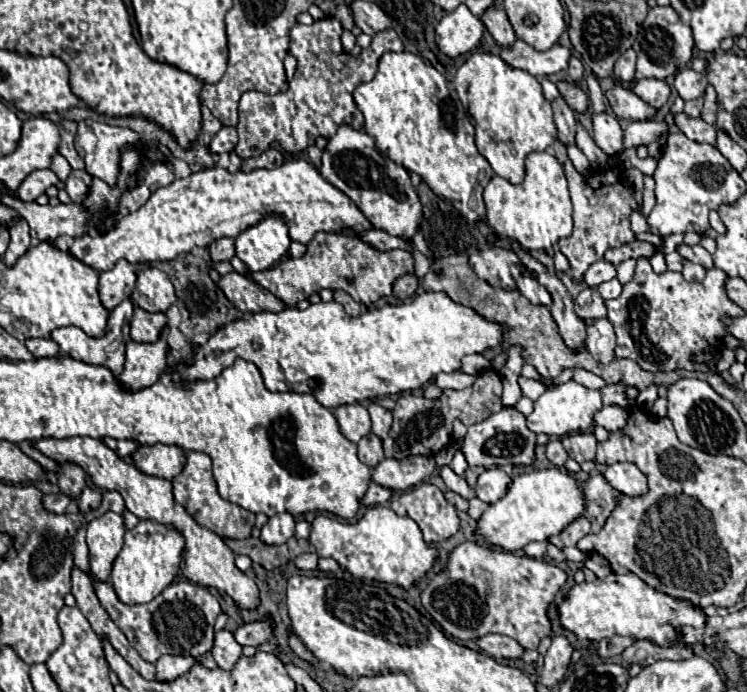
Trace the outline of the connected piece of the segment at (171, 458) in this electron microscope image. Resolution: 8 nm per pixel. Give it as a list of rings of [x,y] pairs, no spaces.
[[[140,445],[132,461],[134,467],[146,475],[174,479],[186,465],[186,453],[178,445]]]

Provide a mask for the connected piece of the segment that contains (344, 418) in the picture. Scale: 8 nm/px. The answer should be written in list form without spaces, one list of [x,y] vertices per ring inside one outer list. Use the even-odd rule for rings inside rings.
[[[360,403],[340,405],[340,407],[332,409],[332,413],[338,419],[340,431],[346,439],[358,443],[364,435],[370,433],[370,417],[368,417],[366,407],[362,407]]]

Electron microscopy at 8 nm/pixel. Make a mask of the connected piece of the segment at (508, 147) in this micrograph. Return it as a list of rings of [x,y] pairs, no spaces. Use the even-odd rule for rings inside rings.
[[[472,53],[458,69],[452,83],[474,119],[480,155],[486,157],[496,175],[514,185],[522,183],[526,155],[532,151],[546,151],[558,135],[550,101],[544,97],[538,79],[522,69],[508,67],[498,55]]]

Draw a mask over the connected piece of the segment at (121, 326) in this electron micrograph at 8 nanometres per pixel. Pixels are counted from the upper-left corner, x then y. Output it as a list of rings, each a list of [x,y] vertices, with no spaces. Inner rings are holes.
[[[126,299],[126,303],[120,303],[114,311],[110,311],[108,317],[108,325],[106,325],[106,335],[102,337],[90,337],[86,335],[82,329],[78,327],[58,327],[52,331],[52,339],[60,345],[60,351],[84,361],[84,363],[94,363],[94,365],[104,365],[110,367],[110,371],[114,371],[114,375],[122,373],[124,367],[124,347],[126,347],[126,339],[130,339],[130,315],[132,315],[132,303],[130,299]]]

